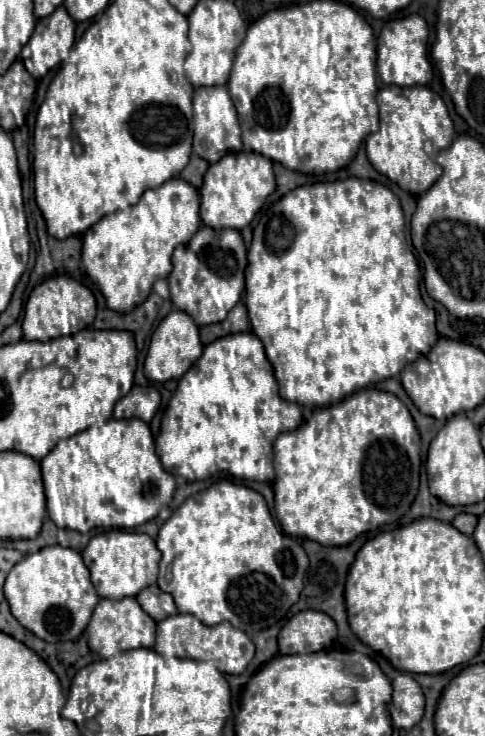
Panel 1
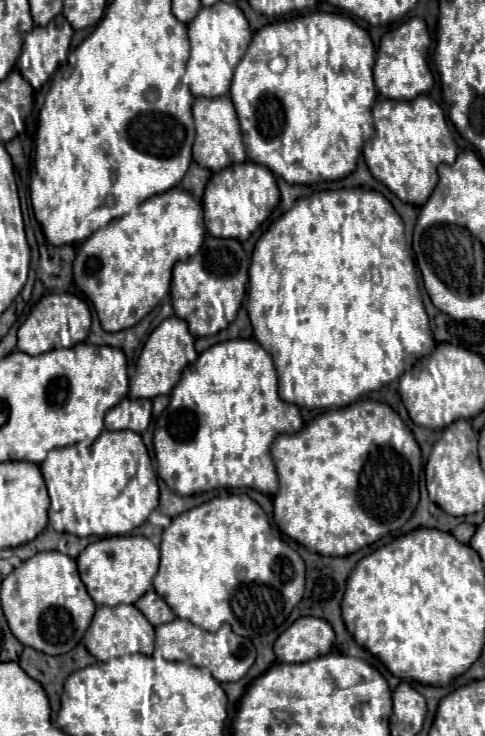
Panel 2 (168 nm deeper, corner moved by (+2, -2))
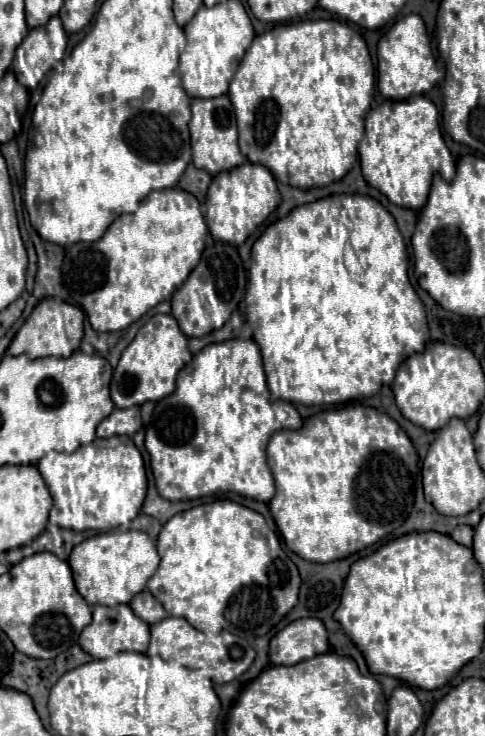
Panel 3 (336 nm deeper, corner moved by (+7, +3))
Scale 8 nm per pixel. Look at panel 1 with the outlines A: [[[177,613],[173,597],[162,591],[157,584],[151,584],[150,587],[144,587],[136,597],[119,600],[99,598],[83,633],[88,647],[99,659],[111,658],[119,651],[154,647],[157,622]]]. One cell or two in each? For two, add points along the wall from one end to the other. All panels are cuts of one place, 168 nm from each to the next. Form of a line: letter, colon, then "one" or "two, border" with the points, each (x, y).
A: two, border (136, 597), (135, 599), (138, 604), (156, 622)

